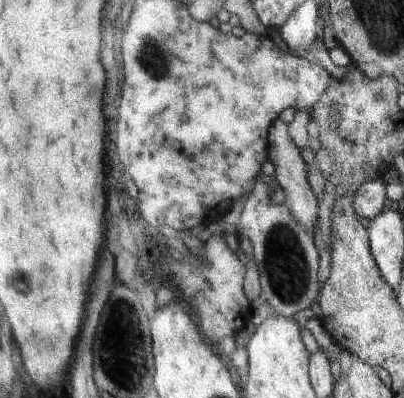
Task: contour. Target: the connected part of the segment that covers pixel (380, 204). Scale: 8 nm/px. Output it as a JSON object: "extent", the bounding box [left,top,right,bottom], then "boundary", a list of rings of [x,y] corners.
{"extent":[353,180,387,222],"boundary":[[[369,180],[365,182],[359,192],[355,194],[353,206],[356,212],[365,218],[369,218],[371,222],[381,216],[387,208],[387,184],[381,180]]]}

